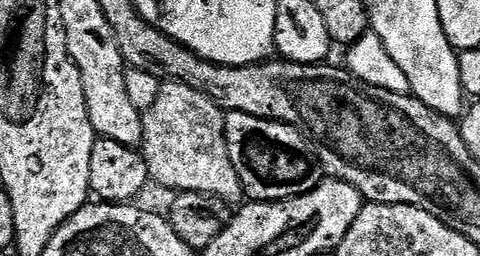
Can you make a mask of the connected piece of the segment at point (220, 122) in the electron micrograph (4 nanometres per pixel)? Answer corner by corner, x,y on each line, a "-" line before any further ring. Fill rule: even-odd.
164,81
158,103
143,114
142,152
149,178
171,191
205,193
229,203
239,202
245,196
244,185
238,179
238,171
234,171
234,163
230,163
224,114
225,110
218,108
206,95
194,91
194,87

